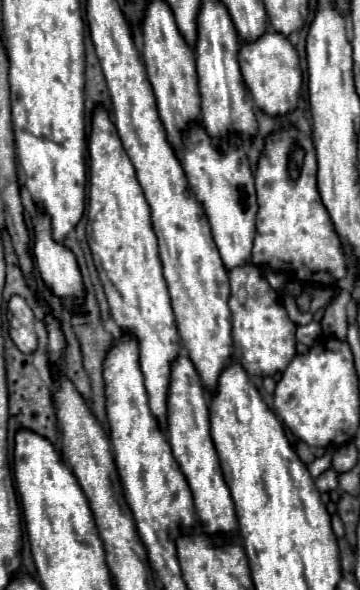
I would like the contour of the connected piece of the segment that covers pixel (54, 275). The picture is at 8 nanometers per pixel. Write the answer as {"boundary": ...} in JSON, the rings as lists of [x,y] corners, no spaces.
{"boundary":[[[41,212],[35,214],[35,246],[33,256],[43,282],[53,290],[55,296],[67,300],[67,304],[79,304],[83,298],[81,272],[75,256],[59,242],[51,238],[49,218]]]}

